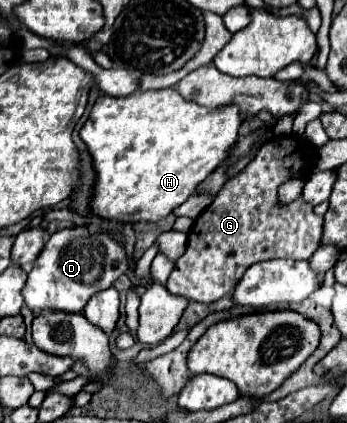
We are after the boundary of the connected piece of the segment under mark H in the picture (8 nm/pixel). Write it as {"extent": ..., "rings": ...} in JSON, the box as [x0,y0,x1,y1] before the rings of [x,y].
{"extent":[80,87,238,223],"rings":[[[172,87],[158,91],[142,91],[140,95],[110,97],[102,95],[96,99],[88,121],[80,129],[80,137],[88,147],[92,157],[92,167],[96,173],[96,183],[90,197],[90,213],[100,215],[114,223],[158,223],[170,215],[178,205],[182,205],[194,191],[196,185],[214,167],[226,159],[230,147],[238,137],[238,109],[224,107],[222,111],[206,111],[196,103],[182,99]]]}

